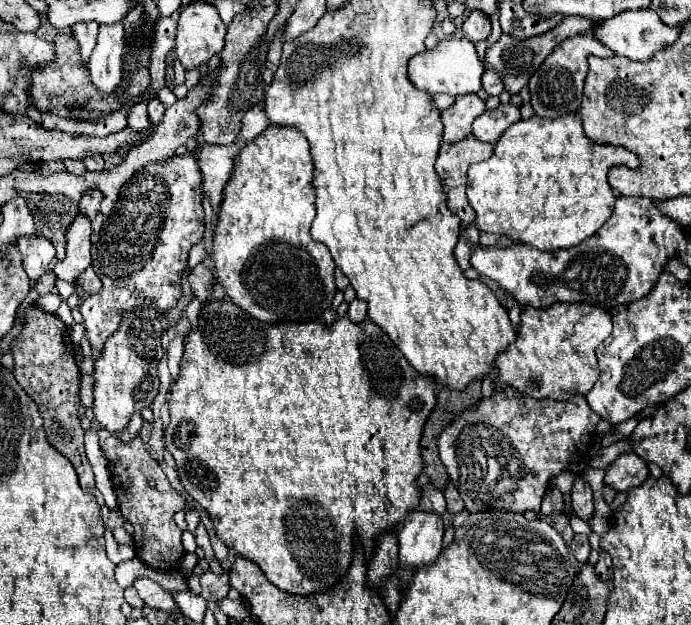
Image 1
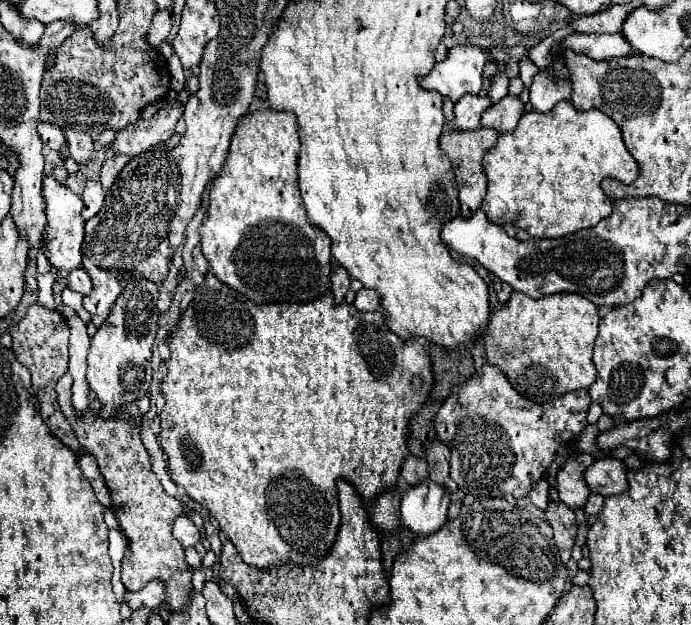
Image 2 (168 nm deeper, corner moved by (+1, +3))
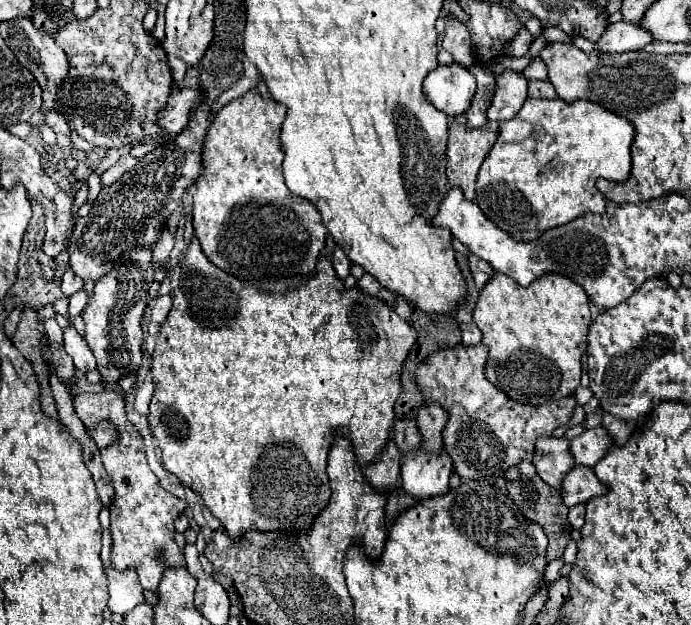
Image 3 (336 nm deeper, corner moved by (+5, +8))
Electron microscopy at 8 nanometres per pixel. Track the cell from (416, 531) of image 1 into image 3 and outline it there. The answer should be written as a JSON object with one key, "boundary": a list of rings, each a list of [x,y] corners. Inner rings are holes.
{"boundary":[[[417,451],[405,457],[401,465],[401,483],[403,491],[417,501],[441,497],[449,491],[451,477],[451,459],[443,451],[439,459],[435,455],[423,455]]]}

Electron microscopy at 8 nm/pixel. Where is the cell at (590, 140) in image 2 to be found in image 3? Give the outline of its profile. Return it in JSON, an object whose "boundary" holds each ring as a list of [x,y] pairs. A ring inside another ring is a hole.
{"boundary":[[[527,99],[517,117],[499,123],[499,137],[489,155],[485,157],[477,177],[475,203],[481,211],[503,231],[547,231],[565,225],[585,213],[605,213],[605,197],[595,187],[599,177],[609,181],[625,181],[631,171],[629,147],[635,137],[631,123],[601,105],[591,101],[567,103],[555,99]]]}

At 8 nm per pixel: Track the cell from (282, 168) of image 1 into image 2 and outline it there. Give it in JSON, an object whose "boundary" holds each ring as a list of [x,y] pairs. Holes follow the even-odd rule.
{"boundary":[[[257,110],[241,116],[223,170],[209,190],[207,214],[199,226],[201,250],[213,274],[227,286],[239,290],[257,304],[309,302],[329,290],[331,240],[305,218],[303,200],[297,186],[299,134],[297,118],[291,112]]]}

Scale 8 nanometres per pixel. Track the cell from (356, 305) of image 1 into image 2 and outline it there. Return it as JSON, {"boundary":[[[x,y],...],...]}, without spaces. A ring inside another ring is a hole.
{"boundary":[[[361,288],[355,296],[355,308],[357,310],[379,310],[381,308],[381,302],[379,302],[379,294],[371,288]]]}

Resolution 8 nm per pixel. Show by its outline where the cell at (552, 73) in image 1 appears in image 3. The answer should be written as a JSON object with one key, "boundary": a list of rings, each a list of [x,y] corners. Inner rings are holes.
{"boundary":[[[619,21],[619,23],[611,23],[595,45],[603,53],[621,54],[625,51],[643,49],[647,43],[651,43],[651,35],[647,35],[647,31],[643,31],[639,25]]]}

